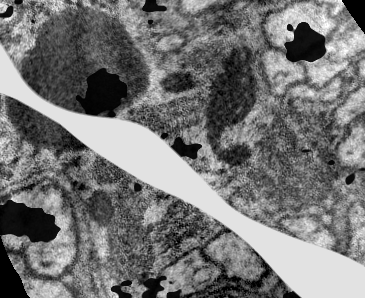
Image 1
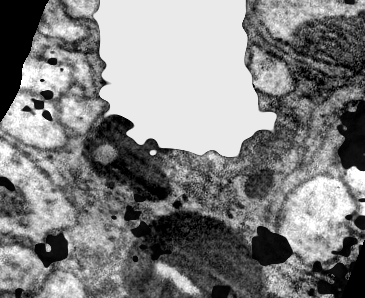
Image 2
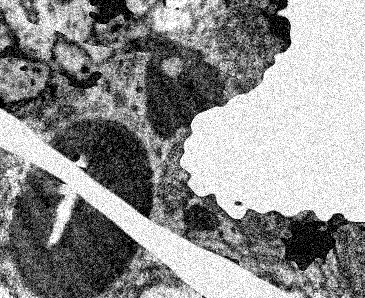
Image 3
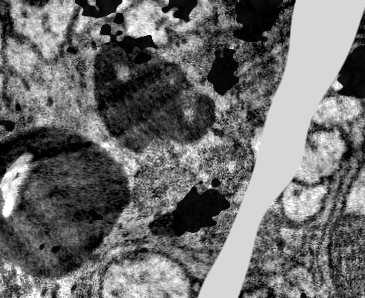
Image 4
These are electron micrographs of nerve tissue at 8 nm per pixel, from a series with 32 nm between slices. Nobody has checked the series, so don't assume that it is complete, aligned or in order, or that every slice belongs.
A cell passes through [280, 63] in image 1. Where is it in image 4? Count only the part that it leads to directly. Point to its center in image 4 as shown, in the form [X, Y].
[148, 23]

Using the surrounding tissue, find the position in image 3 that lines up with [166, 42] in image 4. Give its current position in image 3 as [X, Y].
[191, 25]

